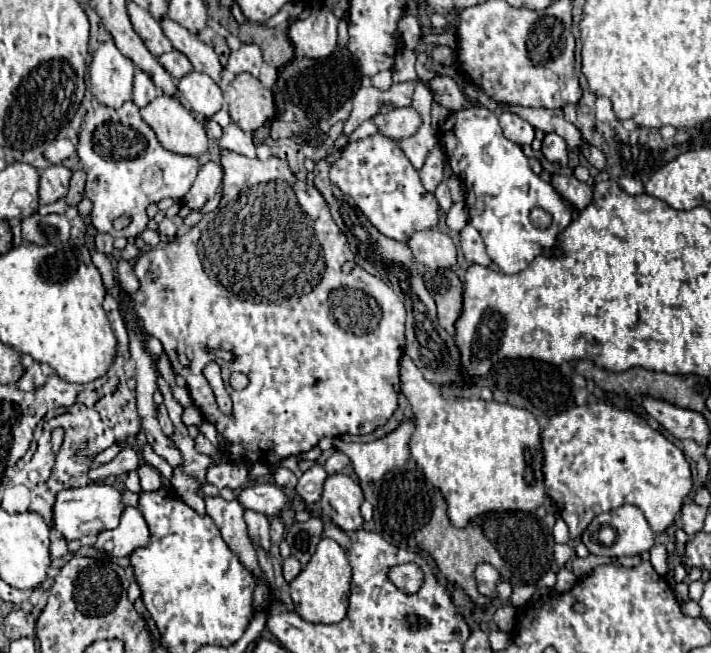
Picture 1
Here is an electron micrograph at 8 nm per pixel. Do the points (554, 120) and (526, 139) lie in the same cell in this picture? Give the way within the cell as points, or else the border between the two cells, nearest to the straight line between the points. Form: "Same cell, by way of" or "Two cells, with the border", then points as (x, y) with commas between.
Two cells, with the border (499, 113), (516, 113), (516, 115), (519, 115), (520, 117), (522, 117), (522, 119), (528, 121), (530, 125), (533, 125), (535, 130)

